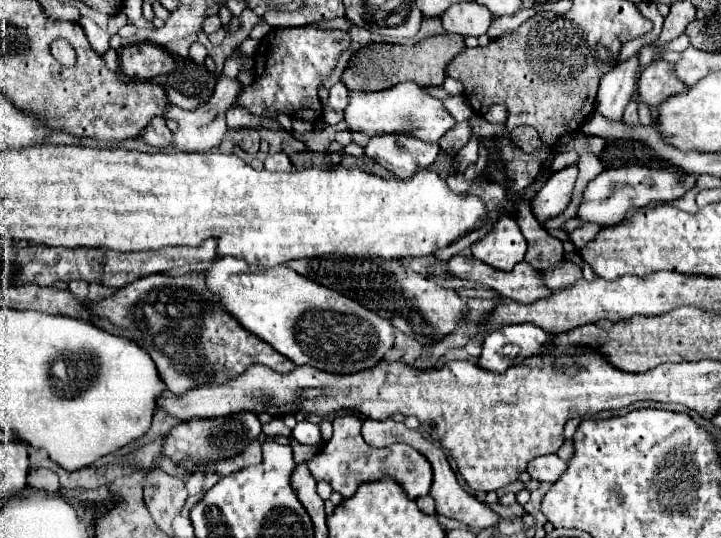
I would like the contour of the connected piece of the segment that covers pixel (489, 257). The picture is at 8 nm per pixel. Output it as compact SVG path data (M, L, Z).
M500 213L496 227L486 237L472 243L470 249L476 259L500 271L512 271L514 265L524 261L526 253L520 227L506 213Z

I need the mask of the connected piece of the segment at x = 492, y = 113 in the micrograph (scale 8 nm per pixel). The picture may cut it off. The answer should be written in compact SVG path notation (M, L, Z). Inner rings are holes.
M494 105L492 106L484 118L494 124L505 123L508 116L508 111L504 105Z

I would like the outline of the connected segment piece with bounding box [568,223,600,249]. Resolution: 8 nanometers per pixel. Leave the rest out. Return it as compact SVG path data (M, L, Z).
M586 223L584 227L580 227L580 229L574 229L568 237L570 237L570 241L578 247L578 249L582 249L582 247L586 247L586 243L590 243L596 235L598 235L598 225L596 223Z

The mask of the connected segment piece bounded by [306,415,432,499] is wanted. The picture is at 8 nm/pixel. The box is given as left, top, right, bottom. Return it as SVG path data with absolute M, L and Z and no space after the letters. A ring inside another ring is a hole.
M344 415L334 419L334 435L332 439L312 457L306 461L306 467L310 469L312 477L316 481L328 481L336 493L342 497L352 497L362 483L380 481L386 477L392 477L400 487L406 491L408 499L416 499L422 495L428 495L432 485L432 467L428 459L418 453L416 449L396 443L382 449L370 447L362 435L360 435L360 423L362 419L358 415Z

